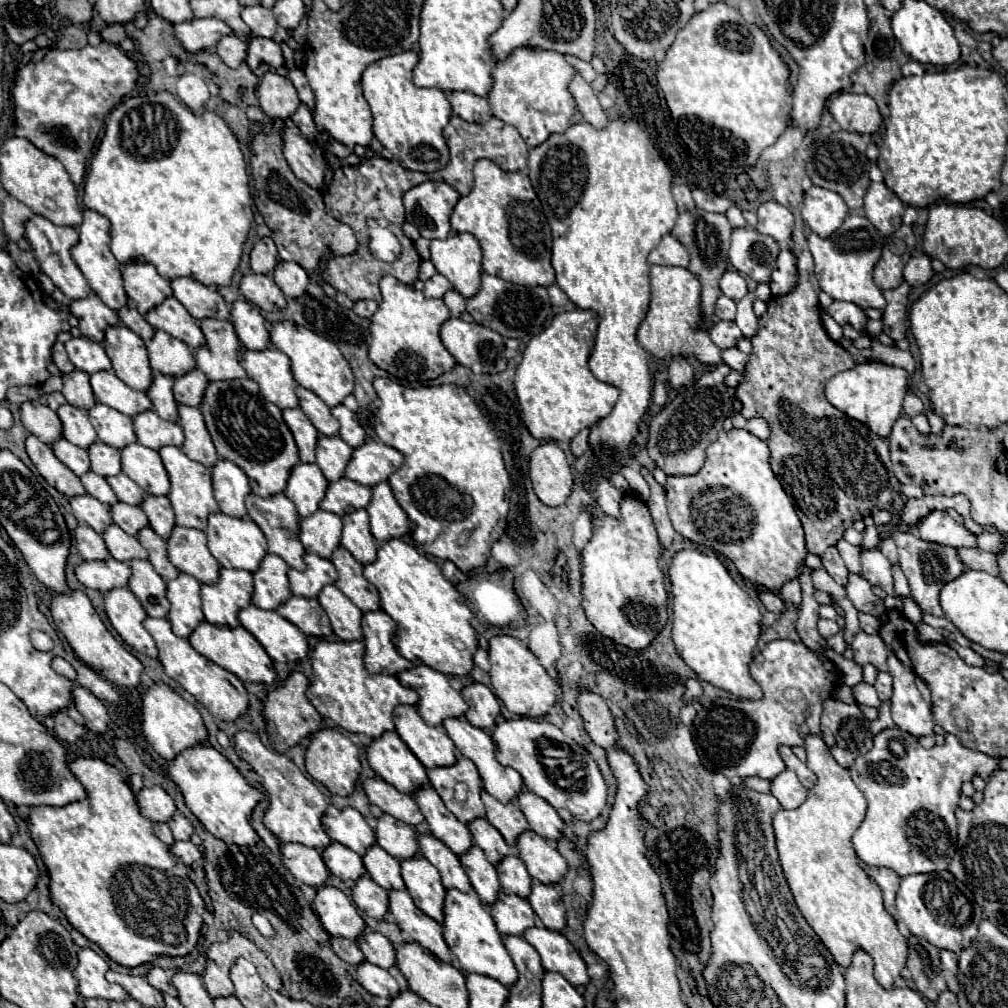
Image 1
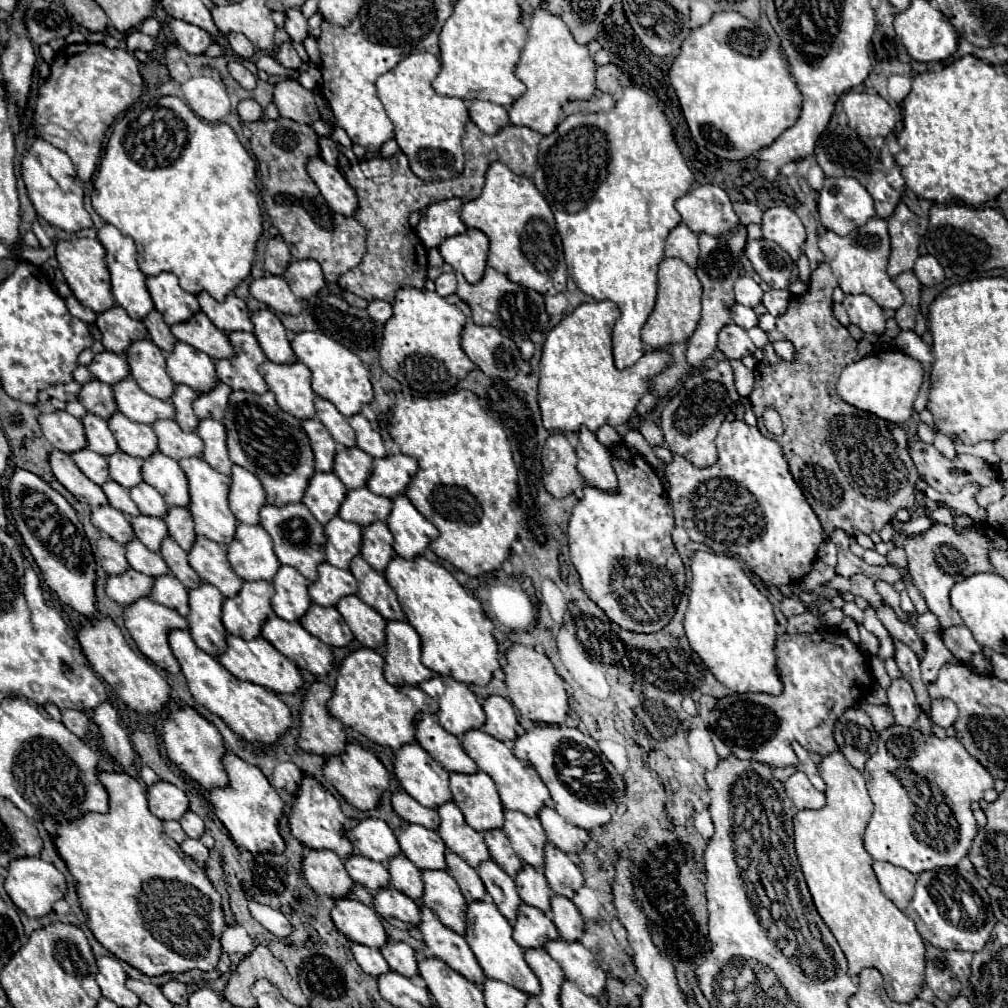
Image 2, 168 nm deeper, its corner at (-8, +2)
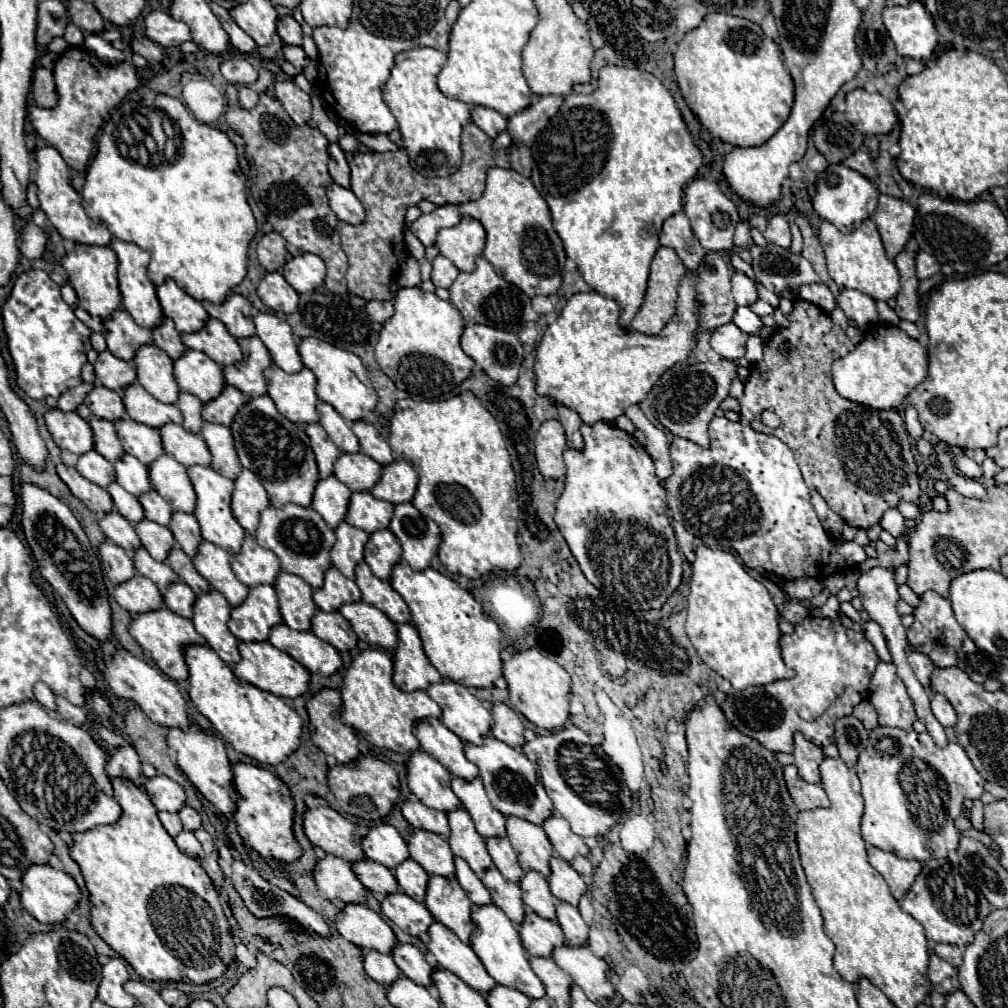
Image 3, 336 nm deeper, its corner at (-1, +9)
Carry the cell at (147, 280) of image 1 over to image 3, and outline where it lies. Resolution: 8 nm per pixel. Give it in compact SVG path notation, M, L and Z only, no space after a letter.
M170 279L158 287L158 299L164 309L164 315L174 321L180 333L200 331L206 325L206 319L210 319L202 303L192 299Z

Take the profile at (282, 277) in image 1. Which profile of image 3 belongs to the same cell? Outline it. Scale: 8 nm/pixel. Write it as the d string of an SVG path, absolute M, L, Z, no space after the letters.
M314 253L292 257L280 271L298 293L312 293L324 285L326 263Z

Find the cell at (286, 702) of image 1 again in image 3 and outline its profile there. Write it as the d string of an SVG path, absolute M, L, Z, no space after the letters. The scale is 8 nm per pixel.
M322 689L306 703L310 715L310 735L316 747L332 755L340 765L352 763L360 757L358 735L342 723L342 697L334 689Z

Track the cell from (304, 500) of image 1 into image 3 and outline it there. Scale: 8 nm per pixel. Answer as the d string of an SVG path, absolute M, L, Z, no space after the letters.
M332 475L328 479L318 481L312 499L312 509L316 509L322 519L334 529L346 519L346 499L350 499L350 489Z

